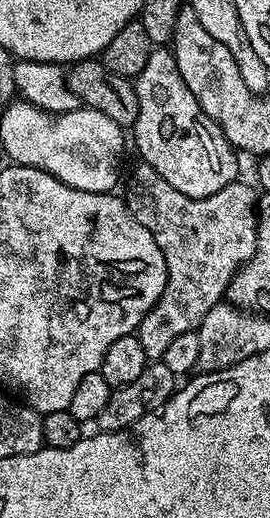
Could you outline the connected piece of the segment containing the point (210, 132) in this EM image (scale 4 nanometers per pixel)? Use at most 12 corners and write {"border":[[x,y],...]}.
{"border":[[170,48],[133,78],[135,145],[181,195],[240,176]]}

